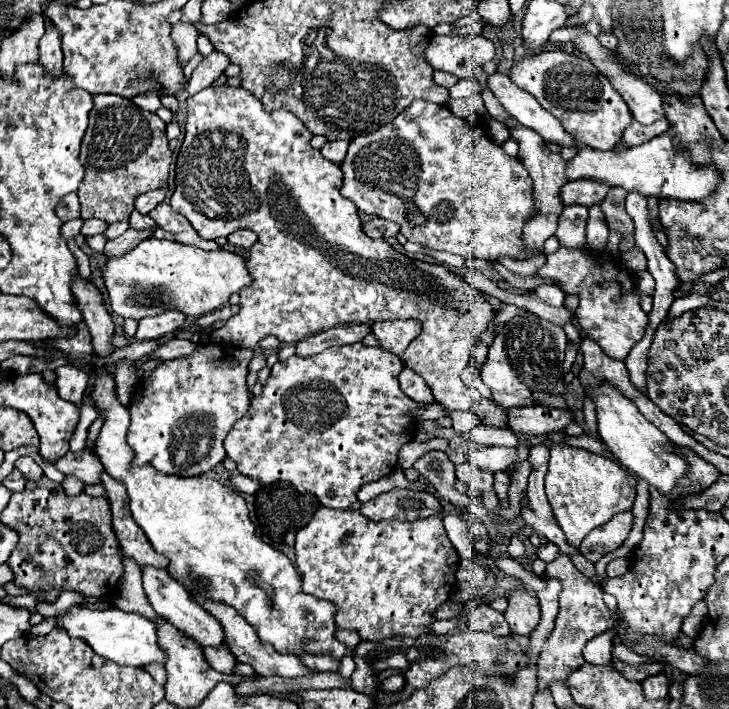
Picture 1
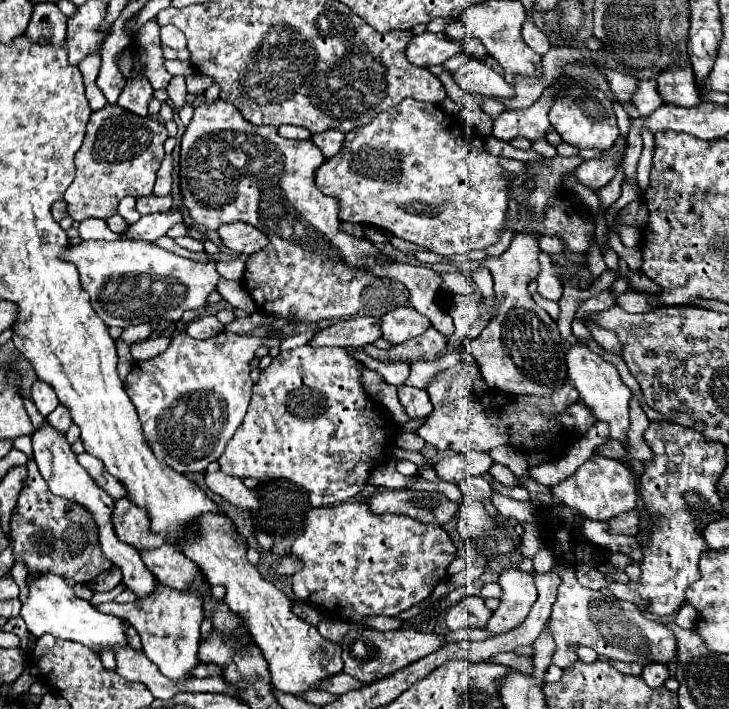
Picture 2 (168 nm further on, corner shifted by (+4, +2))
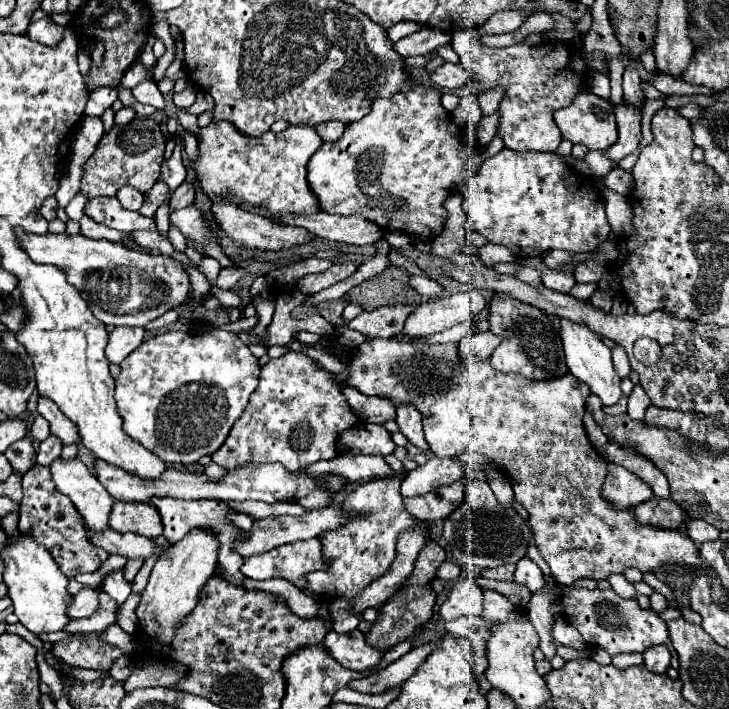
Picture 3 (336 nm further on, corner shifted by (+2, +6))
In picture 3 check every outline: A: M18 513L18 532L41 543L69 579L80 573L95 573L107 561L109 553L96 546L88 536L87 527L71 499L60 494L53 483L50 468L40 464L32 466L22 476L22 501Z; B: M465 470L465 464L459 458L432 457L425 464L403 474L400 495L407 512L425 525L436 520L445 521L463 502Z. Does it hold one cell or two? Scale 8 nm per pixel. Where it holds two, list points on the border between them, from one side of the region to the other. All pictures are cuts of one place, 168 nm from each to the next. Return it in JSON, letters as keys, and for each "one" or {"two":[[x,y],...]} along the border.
{"A":"one","B":{"two":[[462,481],[441,485],[418,495],[402,497]]}}

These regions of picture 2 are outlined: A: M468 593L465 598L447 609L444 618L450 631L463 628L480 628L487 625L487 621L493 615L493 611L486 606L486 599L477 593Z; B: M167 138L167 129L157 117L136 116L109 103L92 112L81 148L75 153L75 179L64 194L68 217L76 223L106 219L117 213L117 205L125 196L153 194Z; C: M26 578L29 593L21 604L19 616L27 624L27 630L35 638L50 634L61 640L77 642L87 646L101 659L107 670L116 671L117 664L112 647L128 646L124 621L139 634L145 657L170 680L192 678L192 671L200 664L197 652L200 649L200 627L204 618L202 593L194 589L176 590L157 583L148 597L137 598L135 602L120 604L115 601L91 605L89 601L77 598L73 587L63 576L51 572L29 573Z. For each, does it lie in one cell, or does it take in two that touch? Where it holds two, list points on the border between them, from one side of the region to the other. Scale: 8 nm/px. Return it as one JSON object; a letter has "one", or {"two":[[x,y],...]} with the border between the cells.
{"A":"one","B":"one","C":{"two":[[93,607],[102,613],[111,613],[124,620]]}}

